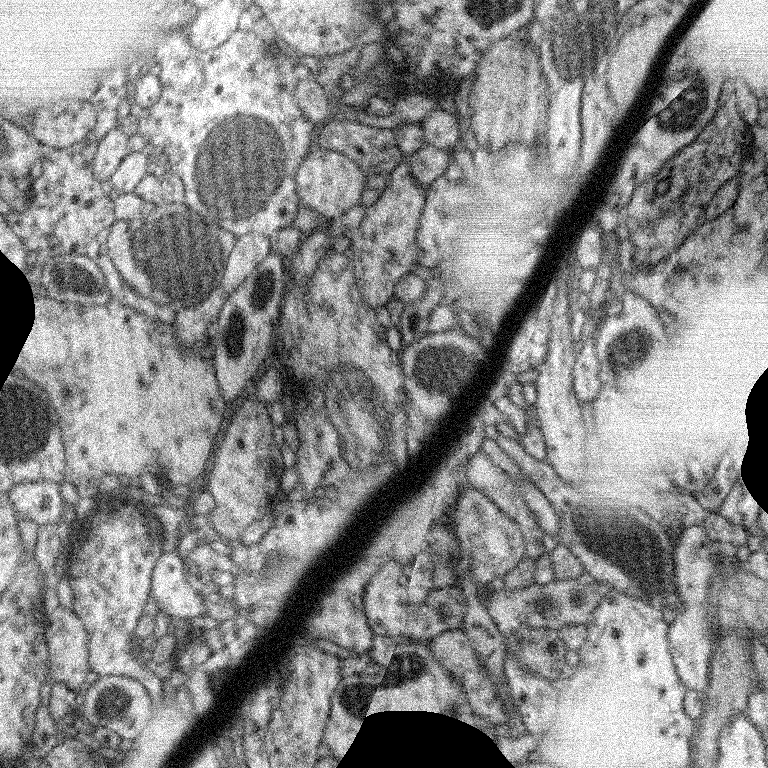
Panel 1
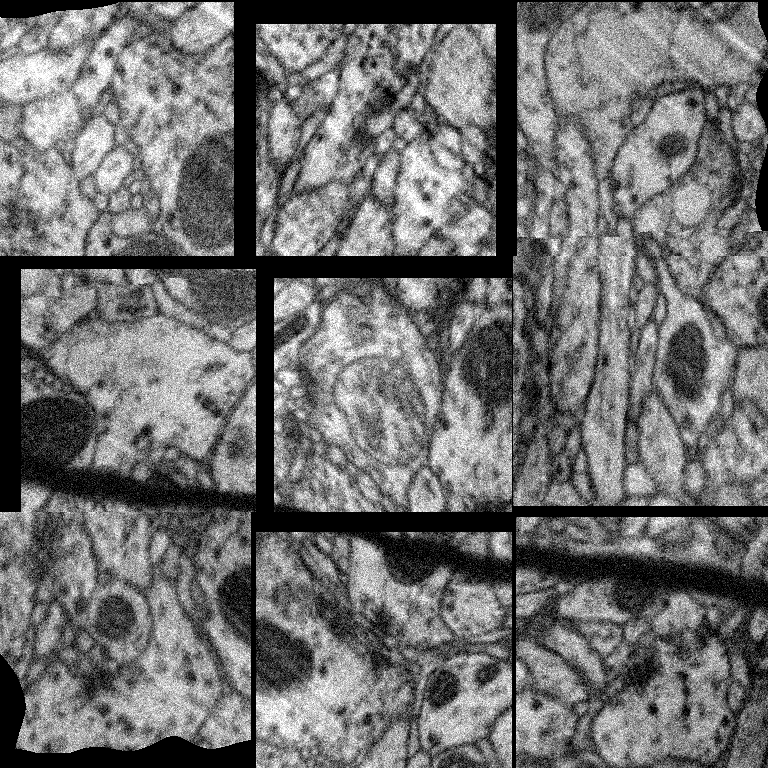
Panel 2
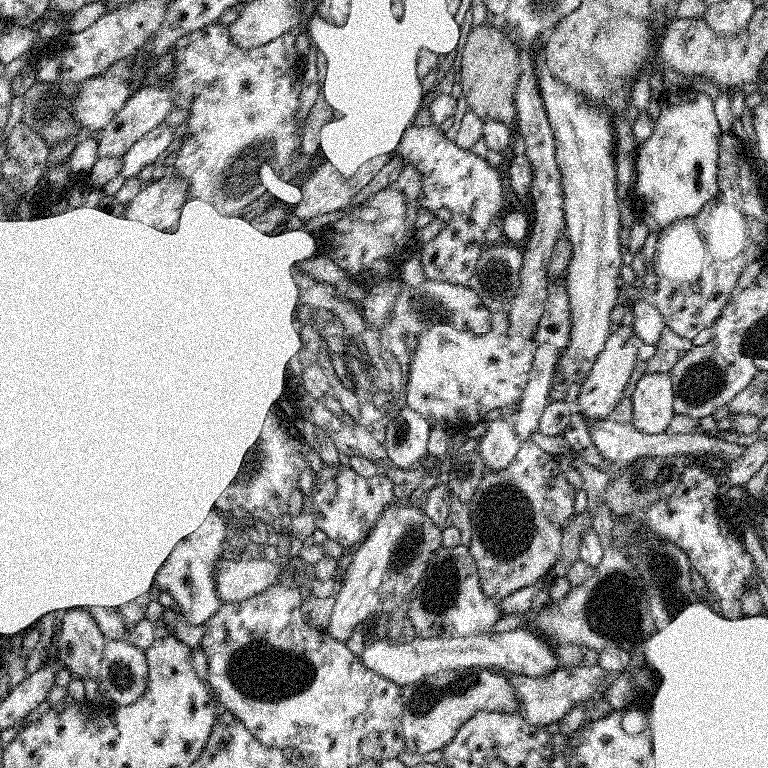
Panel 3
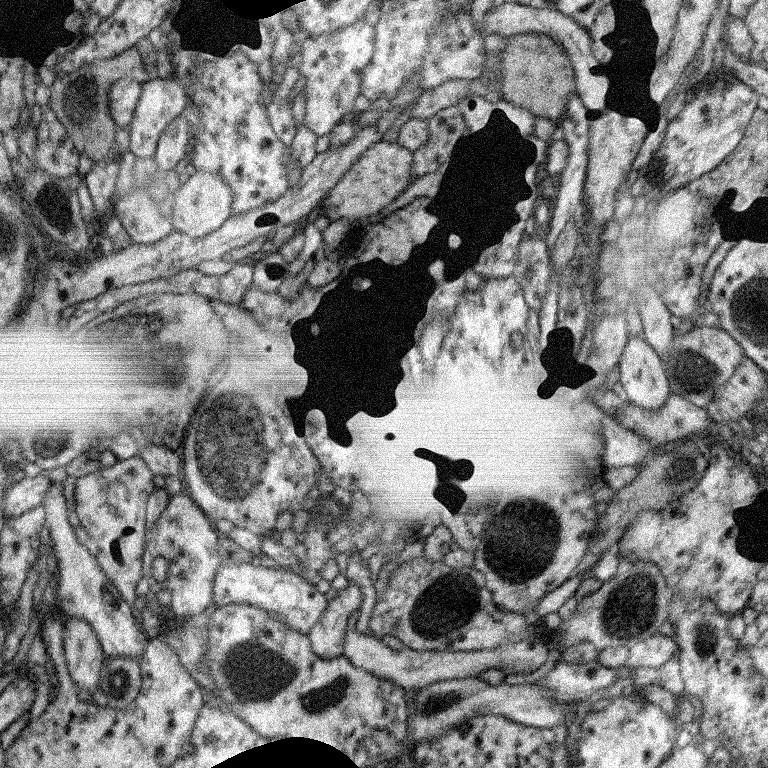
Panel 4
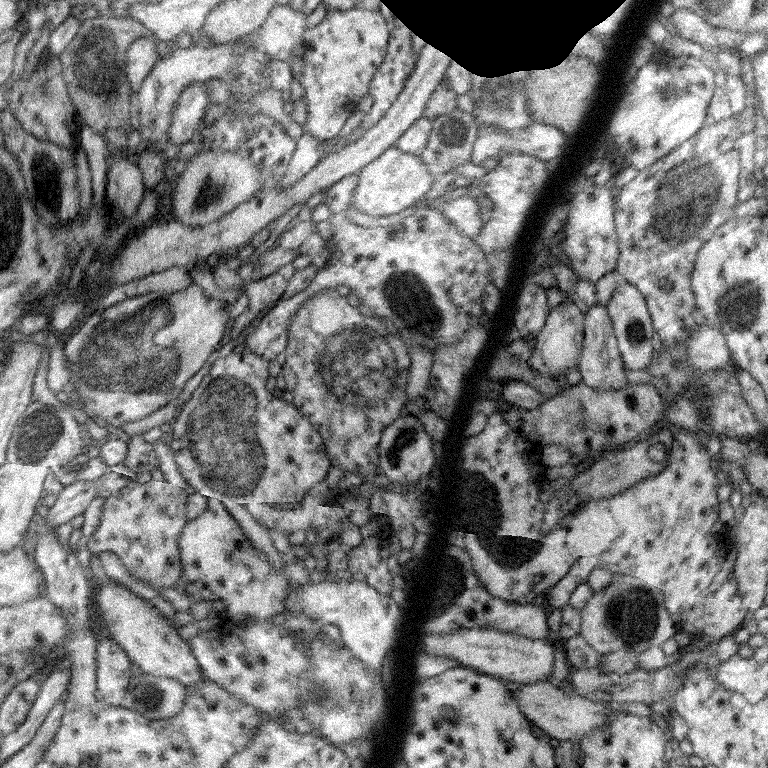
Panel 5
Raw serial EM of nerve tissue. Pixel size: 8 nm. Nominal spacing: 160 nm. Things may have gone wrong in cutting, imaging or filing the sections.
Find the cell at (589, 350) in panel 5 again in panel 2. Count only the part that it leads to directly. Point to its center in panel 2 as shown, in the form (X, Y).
(659, 442)

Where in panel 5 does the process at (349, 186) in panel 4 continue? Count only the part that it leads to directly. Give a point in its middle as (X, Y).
(392, 183)

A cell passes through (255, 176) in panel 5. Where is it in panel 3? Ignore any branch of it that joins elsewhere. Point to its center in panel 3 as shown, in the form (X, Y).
(157, 207)

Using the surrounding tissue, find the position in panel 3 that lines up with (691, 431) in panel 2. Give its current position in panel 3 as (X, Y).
(680, 414)

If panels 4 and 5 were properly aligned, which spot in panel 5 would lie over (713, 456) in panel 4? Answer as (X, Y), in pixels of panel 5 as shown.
(667, 459)

